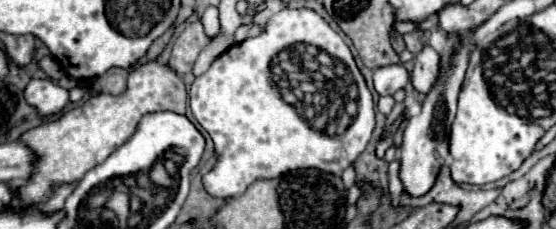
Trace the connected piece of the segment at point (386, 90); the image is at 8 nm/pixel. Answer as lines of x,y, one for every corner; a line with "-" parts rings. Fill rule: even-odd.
388,65
380,67
372,75
374,79
374,89
378,95
394,95
398,89
404,89
404,85
410,81
408,71
404,65

